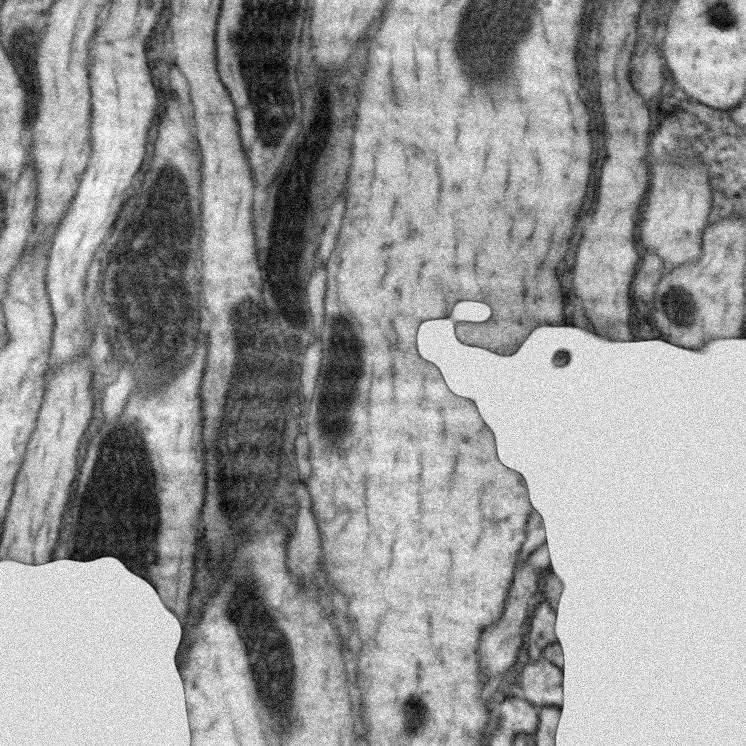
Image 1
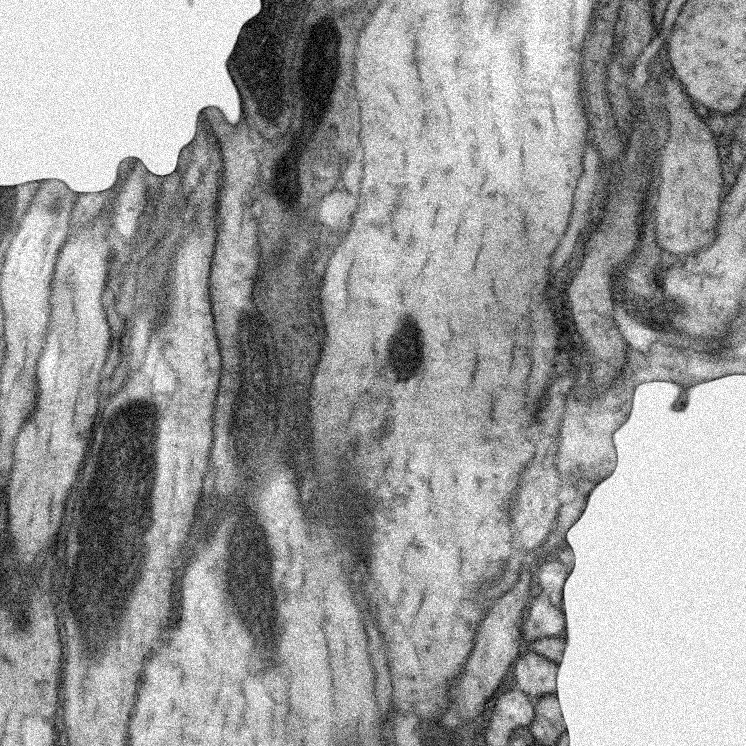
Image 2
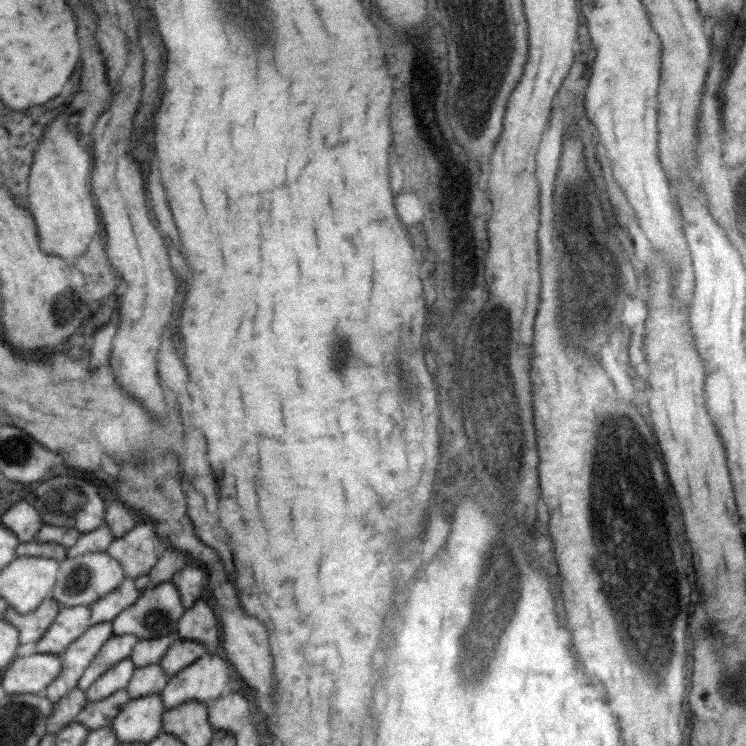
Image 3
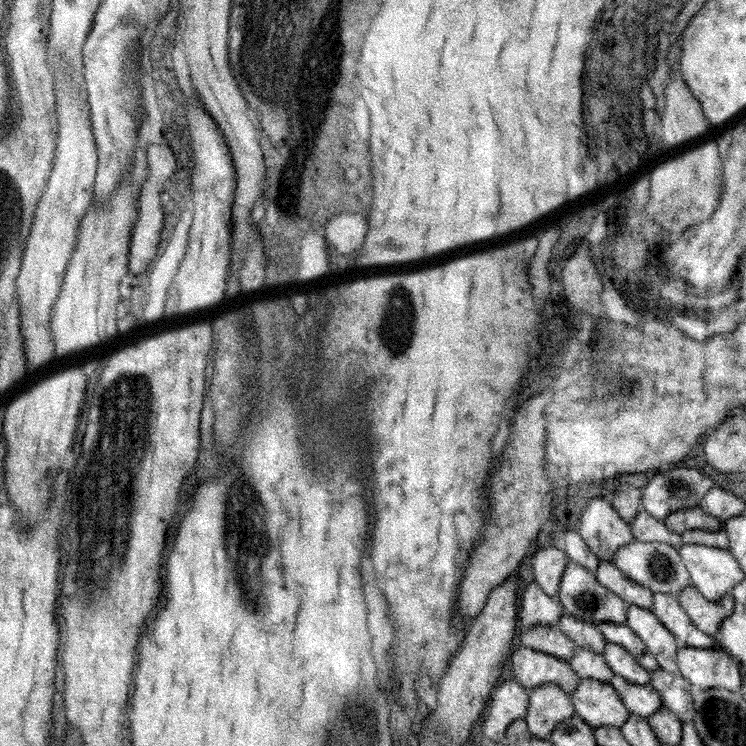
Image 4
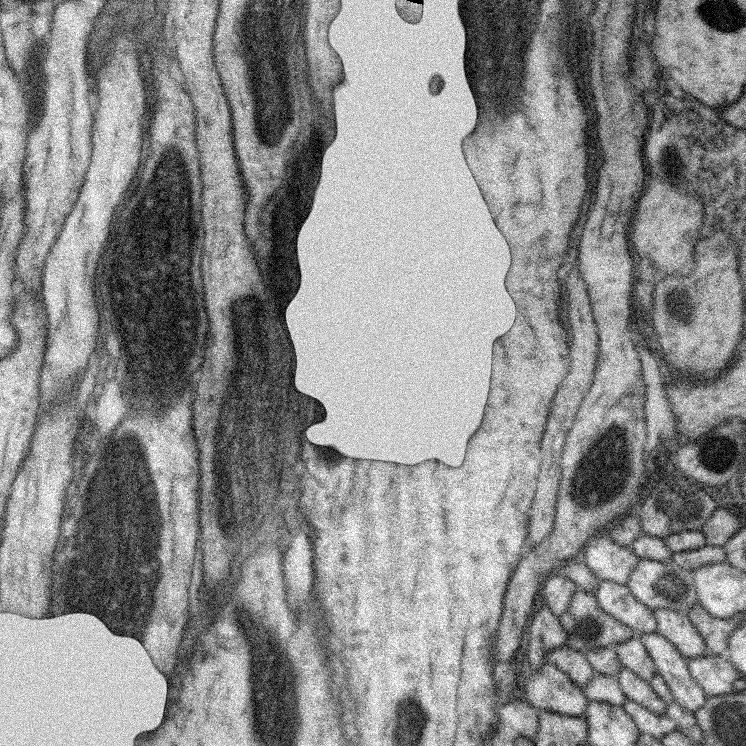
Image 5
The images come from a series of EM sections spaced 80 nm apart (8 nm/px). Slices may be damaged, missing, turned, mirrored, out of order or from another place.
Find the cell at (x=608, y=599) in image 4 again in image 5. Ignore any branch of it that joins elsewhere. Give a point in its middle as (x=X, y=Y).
(x=588, y=627)

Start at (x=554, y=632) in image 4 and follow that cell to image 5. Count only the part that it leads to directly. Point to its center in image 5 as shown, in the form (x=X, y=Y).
(x=573, y=664)

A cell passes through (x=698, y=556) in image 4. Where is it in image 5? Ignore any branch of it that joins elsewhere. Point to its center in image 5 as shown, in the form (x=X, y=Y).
(x=722, y=591)

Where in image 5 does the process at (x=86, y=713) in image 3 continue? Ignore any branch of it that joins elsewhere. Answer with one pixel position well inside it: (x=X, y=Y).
(x=655, y=725)

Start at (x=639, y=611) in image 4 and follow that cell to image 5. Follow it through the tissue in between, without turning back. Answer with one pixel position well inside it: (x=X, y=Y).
(x=671, y=664)

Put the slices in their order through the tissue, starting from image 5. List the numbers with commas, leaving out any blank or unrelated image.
5, 1, 3, 2, 4

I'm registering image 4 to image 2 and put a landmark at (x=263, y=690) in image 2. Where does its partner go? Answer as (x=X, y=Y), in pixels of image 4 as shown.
(x=260, y=681)

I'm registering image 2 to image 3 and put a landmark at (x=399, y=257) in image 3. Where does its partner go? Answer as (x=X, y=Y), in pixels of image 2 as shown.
(x=346, y=257)

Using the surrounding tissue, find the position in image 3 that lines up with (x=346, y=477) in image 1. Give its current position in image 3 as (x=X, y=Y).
(x=399, y=477)

